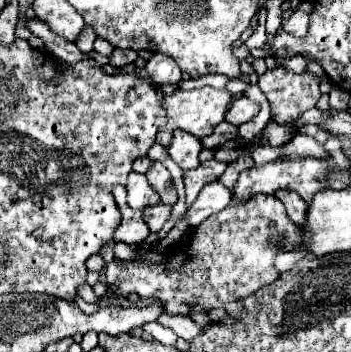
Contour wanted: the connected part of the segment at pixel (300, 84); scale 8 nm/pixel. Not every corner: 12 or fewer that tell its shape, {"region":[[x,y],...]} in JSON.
{"region":[[267,69],[259,87],[271,119],[295,125],[317,105],[319,77]]}

